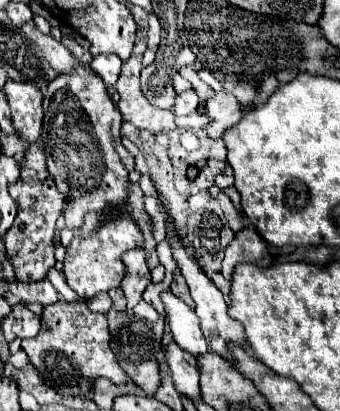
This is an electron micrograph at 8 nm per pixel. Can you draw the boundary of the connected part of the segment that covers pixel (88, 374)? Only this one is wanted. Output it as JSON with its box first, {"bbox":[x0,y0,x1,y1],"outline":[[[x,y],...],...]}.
{"bbox":[21,301,127,395],"outline":[[[57,301],[47,305],[41,315],[39,335],[21,341],[21,347],[45,381],[63,395],[89,393],[91,383],[97,377],[107,377],[113,383],[127,381],[127,375],[121,371],[113,351],[109,349],[109,329],[105,315],[89,311],[83,301]]]}

